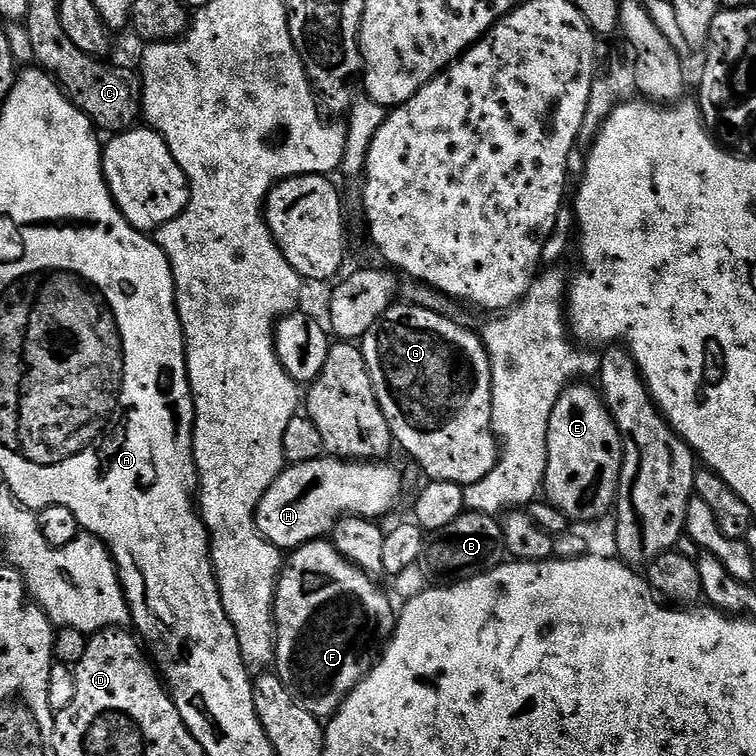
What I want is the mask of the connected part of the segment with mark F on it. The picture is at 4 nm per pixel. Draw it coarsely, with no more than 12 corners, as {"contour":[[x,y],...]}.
{"contour":[[331,542],[276,582],[274,671],[331,718],[394,624],[389,593]]}

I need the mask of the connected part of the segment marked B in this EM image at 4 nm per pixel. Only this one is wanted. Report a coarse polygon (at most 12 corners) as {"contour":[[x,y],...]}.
{"contour":[[466,510],[427,537],[419,565],[437,585],[505,563],[500,520]]}

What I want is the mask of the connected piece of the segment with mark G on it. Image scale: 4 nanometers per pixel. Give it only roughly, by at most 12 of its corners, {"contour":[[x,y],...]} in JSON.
{"contour":[[393,303],[362,338],[392,439],[429,481],[500,461],[484,341]]}

